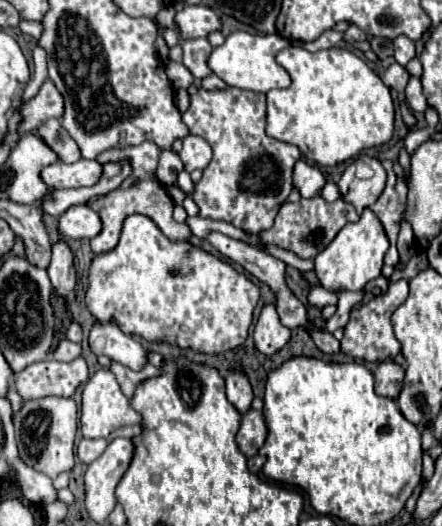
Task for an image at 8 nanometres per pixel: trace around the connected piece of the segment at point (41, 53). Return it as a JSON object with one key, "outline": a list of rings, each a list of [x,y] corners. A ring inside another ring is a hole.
{"outline":[[[36,45],[36,49],[34,49],[34,77],[30,79],[22,99],[34,97],[34,93],[38,93],[38,89],[46,77],[48,77],[48,73],[46,73],[46,51],[40,45]]]}

